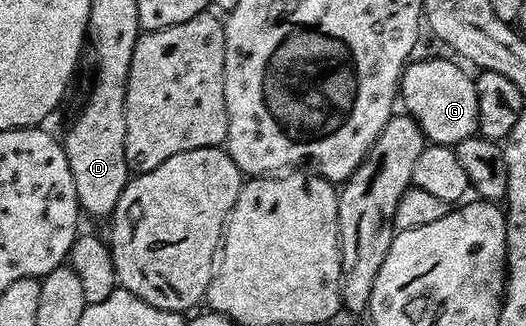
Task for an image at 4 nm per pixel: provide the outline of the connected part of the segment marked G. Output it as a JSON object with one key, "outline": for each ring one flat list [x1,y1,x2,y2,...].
{"outline":[[419,60,403,69,401,104,423,127,423,135,431,144,454,146,479,131,477,90,475,81,466,76,451,60]]}

